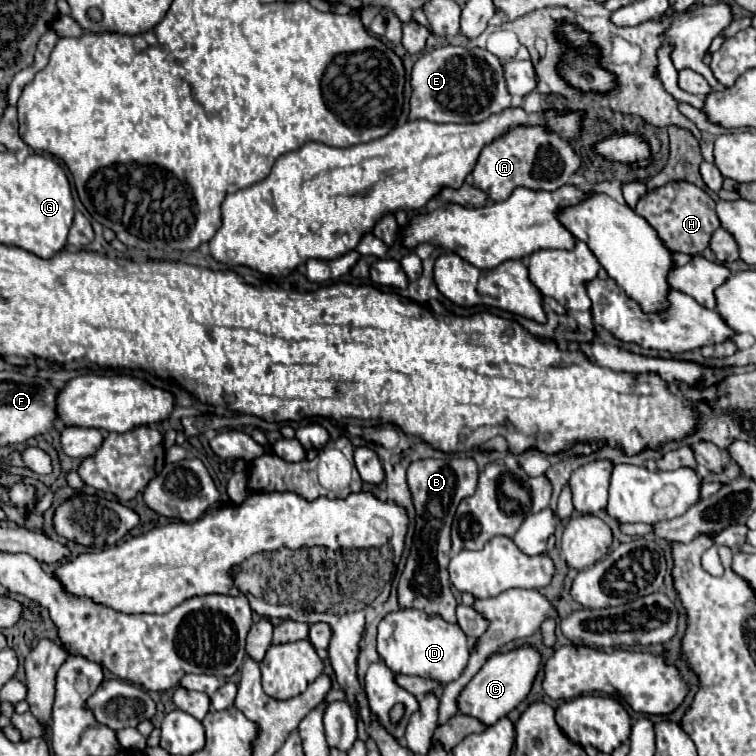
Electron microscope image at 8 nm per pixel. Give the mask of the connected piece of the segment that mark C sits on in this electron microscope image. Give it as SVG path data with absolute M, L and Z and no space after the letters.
M522 646L512 652L494 654L476 672L476 676L462 688L456 706L464 716L478 718L484 726L494 726L502 716L510 714L530 692L540 664L540 654L532 646Z

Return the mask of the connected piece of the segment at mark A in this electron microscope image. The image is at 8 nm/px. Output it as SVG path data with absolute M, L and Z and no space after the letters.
M514 126L492 144L484 146L472 170L474 186L484 190L490 200L502 202L516 188L558 190L578 170L580 158L570 144L546 126Z

